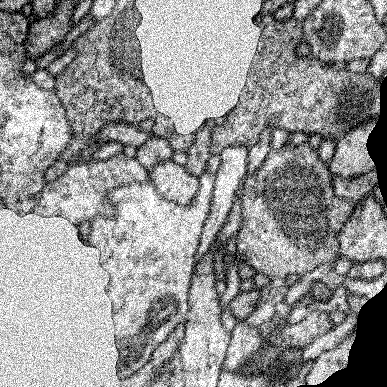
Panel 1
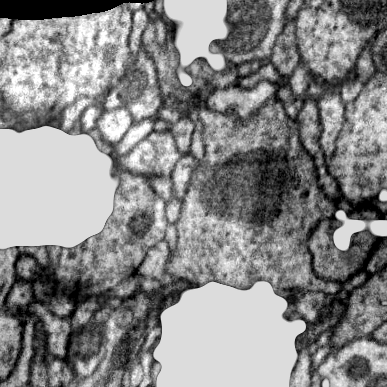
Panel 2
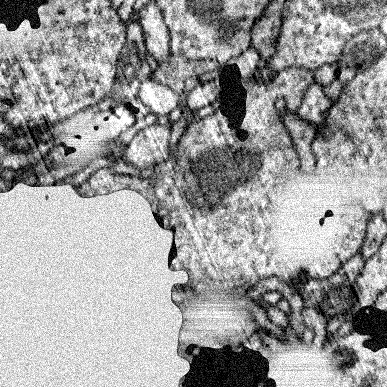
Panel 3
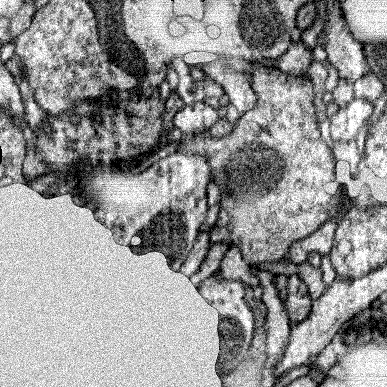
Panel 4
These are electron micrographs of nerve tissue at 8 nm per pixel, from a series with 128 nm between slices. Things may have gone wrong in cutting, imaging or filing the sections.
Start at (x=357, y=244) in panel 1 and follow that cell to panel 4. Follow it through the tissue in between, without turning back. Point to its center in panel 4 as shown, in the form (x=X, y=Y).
(x=373, y=237)

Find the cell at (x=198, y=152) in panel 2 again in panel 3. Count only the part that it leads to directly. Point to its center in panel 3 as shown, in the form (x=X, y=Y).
(x=207, y=93)

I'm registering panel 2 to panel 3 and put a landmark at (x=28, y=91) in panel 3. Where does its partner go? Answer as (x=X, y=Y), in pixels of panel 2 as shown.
(x=40, y=84)

